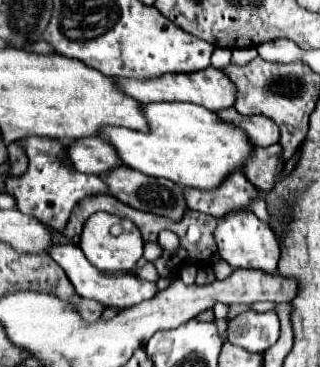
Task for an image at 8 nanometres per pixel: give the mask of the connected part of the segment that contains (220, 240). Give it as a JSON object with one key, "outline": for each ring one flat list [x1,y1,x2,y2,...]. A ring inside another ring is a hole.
{"outline":[[237,209,217,219,215,227,215,241,219,247,219,255,233,267,251,267,251,269,263,269,263,271,275,271,279,261,279,241,269,229,269,223,261,221,257,215,253,215,249,209]]}

